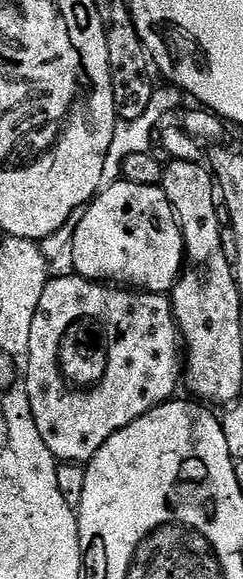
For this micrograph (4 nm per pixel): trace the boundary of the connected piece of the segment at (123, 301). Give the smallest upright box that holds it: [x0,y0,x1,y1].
[23,274,183,465]

